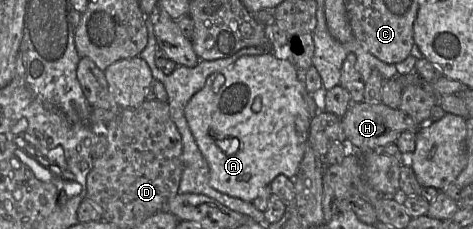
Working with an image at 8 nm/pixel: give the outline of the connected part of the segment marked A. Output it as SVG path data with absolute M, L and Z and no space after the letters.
M271 50L265 51L260 55L241 56L231 66L211 74L207 78L204 87L196 92L186 104L185 117L195 142L208 164L210 186L223 194L241 199L245 202L252 202L256 199L260 190L269 186L278 175L285 175L289 178L294 177L304 158L310 125L309 111L307 110L307 92L304 84L298 80L296 69L292 63L287 59L276 57Z

